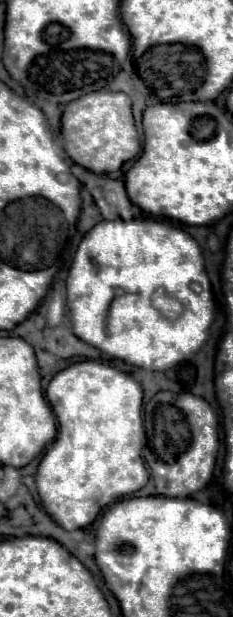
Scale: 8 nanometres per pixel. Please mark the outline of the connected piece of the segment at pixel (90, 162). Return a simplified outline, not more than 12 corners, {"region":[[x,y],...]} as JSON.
{"region":[[90,92],[62,114],[66,154],[96,174],[140,152],[124,92]]}

